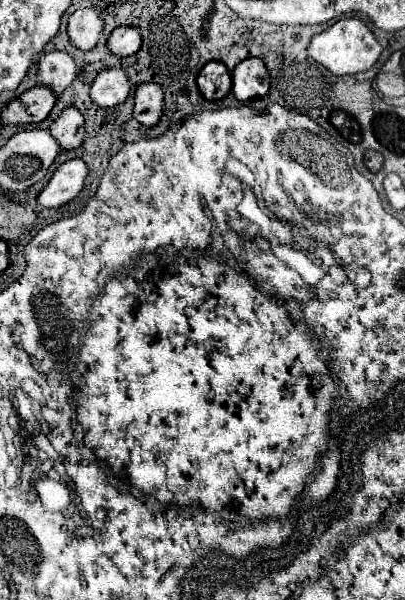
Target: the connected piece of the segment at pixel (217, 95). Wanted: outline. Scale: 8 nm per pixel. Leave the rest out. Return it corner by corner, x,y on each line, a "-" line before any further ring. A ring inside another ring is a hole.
211,61
201,69
197,85
207,101
221,101
231,91
231,75
223,63

